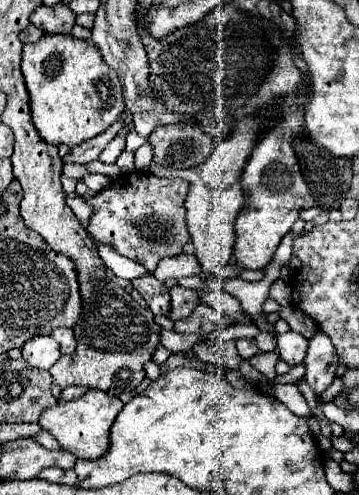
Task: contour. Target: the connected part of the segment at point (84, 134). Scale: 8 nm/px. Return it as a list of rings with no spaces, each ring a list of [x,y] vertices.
[[[45,34],[41,40],[23,46],[21,72],[31,96],[33,126],[49,144],[79,146],[105,132],[125,110],[117,72],[105,64],[99,48],[87,40],[67,34]]]

